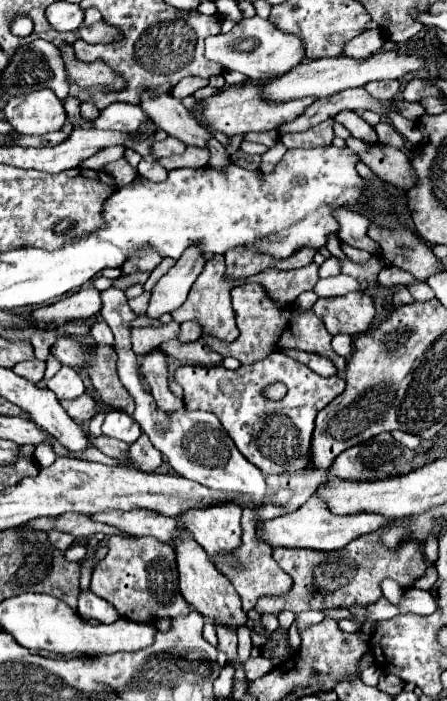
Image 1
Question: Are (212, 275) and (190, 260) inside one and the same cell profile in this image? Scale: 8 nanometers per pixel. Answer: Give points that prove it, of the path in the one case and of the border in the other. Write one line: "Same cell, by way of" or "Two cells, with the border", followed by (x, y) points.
Two cells, with the border (170, 314), (181, 307), (181, 305), (184, 305), (193, 283), (203, 272), (207, 261)

